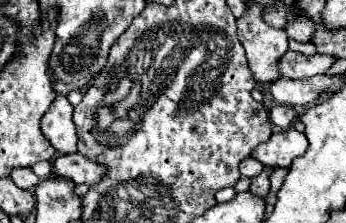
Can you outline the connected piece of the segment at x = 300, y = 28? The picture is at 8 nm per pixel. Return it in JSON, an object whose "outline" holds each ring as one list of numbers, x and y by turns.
{"outline":[[299,16,295,22,285,26,285,32,289,34,289,38,295,38,297,42,309,42,313,32,315,32,315,26,313,26,311,20]]}

